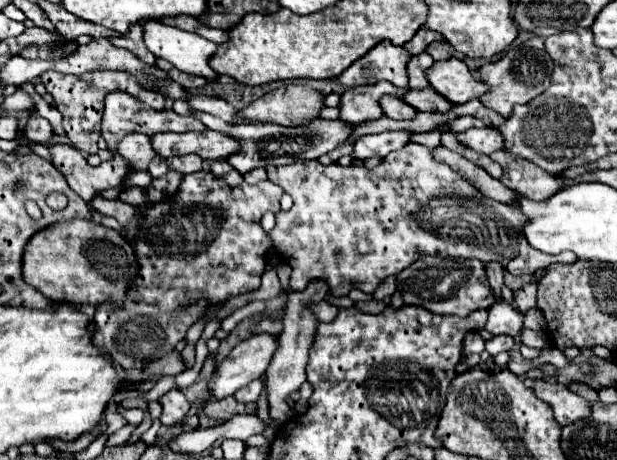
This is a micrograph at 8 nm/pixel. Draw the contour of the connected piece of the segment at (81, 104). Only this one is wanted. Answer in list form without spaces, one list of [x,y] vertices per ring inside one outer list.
[[[44,71],[44,73],[40,73],[40,81],[44,83],[46,91],[54,97],[56,109],[64,115],[64,131],[66,131],[68,141],[84,153],[98,153],[102,103],[104,103],[106,93],[110,93],[114,89],[122,89],[122,91],[130,93],[132,97],[148,103],[156,111],[162,111],[164,101],[166,101],[160,93],[146,93],[146,89],[142,89],[138,85],[138,81],[134,81],[134,77],[130,77],[130,73],[96,71],[96,73],[84,73],[84,75],[64,75],[64,73],[56,73],[56,71]]]

